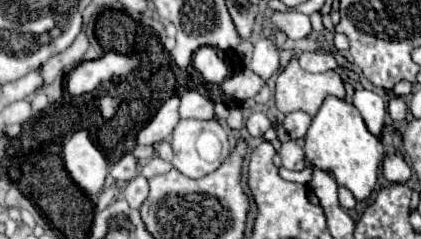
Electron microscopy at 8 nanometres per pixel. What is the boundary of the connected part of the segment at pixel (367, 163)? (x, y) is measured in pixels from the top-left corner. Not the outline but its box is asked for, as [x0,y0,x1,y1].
[303,96,385,200]

